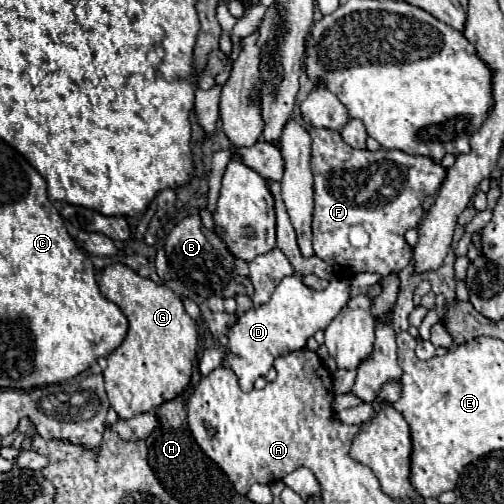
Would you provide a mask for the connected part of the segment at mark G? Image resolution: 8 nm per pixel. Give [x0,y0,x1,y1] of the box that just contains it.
[99,263,197,419]

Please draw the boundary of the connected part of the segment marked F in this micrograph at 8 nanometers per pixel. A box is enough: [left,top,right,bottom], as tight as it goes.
[309,129,447,279]

